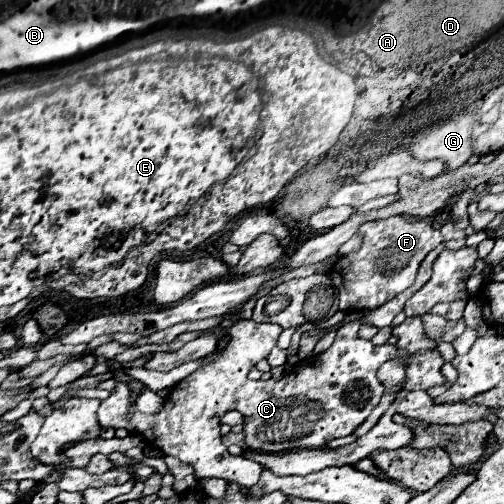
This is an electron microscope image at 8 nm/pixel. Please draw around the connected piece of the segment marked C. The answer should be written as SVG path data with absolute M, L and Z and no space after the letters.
M238 320L228 332L230 342L220 360L198 368L178 382L164 408L156 414L142 414L132 400L132 390L126 382L118 382L106 400L100 402L98 422L102 428L126 428L140 434L164 454L176 456L182 462L194 464L199 479L221 478L250 487L260 478L262 466L244 456L232 456L222 444L220 416L228 410L240 410L244 416L244 444L252 452L290 452L300 448L322 448L328 442L352 434L378 406L384 386L376 378L378 368L390 360L396 346L374 346L358 336L362 320L346 322L338 328L334 344L322 352L302 360L280 380L250 380L249 371L258 360L264 360L276 346L282 328L273 323Z

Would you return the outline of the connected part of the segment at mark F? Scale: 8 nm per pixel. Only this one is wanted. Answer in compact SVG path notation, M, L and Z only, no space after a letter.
M406 216L365 222L358 229L358 234L364 238L362 248L350 256L340 258L330 270L330 278L340 290L342 312L364 308L374 310L396 294L404 292L414 282L416 270L424 256L444 240L440 230L436 230L428 220Z

